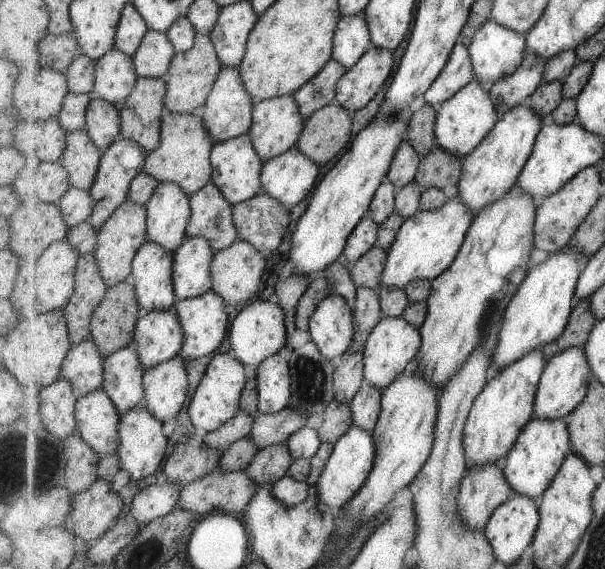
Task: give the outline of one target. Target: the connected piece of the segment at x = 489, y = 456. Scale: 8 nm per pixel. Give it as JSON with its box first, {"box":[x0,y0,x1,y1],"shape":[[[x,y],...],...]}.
{"box":[464,348,546,469],"shape":[[[540,348],[499,373],[492,374],[490,382],[474,401],[464,428],[464,446],[469,469],[491,464],[503,465],[506,455],[518,443],[523,428],[534,419],[535,398],[546,365],[543,348]]]}

